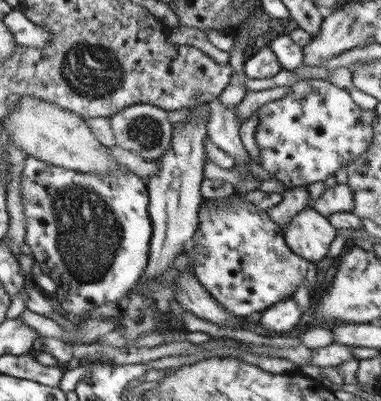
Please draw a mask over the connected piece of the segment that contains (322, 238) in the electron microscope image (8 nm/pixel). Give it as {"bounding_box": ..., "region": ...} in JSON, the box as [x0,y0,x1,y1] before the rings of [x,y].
{"bounding_box":[281,208,336,263],"region":[[[305,208],[293,216],[281,234],[293,254],[313,263],[326,258],[329,244],[336,235],[326,217],[313,208]]]}

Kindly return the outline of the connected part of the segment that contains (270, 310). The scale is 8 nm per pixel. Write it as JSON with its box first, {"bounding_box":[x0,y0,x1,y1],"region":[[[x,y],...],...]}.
{"bounding_box":[258,299,301,332],"region":[[[285,299],[260,311],[258,324],[271,332],[283,332],[293,328],[301,314],[299,305],[293,299]]]}

